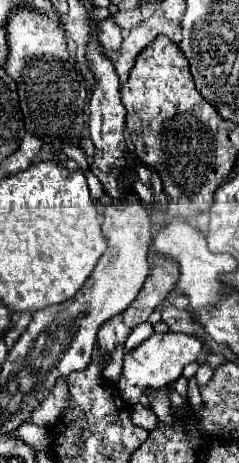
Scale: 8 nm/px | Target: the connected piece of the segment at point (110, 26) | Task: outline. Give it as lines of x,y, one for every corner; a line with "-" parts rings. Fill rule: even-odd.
105,18
105,20
101,20
99,24
97,24
97,34
99,34
99,42
101,42
101,46
103,48
107,48
107,50
117,50
119,46
121,46
121,42
123,42
123,38
121,38
121,30
119,30
119,26
115,24
115,20
113,18

